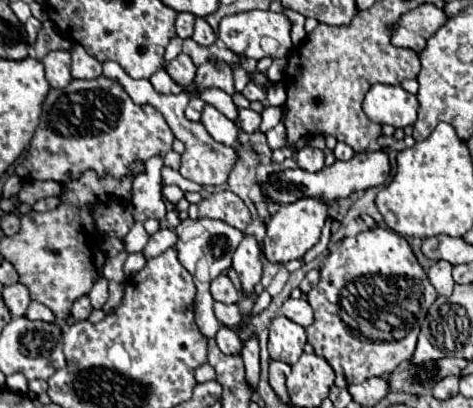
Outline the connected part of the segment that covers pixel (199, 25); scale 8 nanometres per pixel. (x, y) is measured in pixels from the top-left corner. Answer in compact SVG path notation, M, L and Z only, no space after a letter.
M198 17L198 19L196 19L196 25L194 25L194 35L192 35L192 39L194 39L198 45L202 45L202 47L210 47L210 45L214 45L214 41L216 41L216 33L214 33L214 29L208 25L206 19Z

